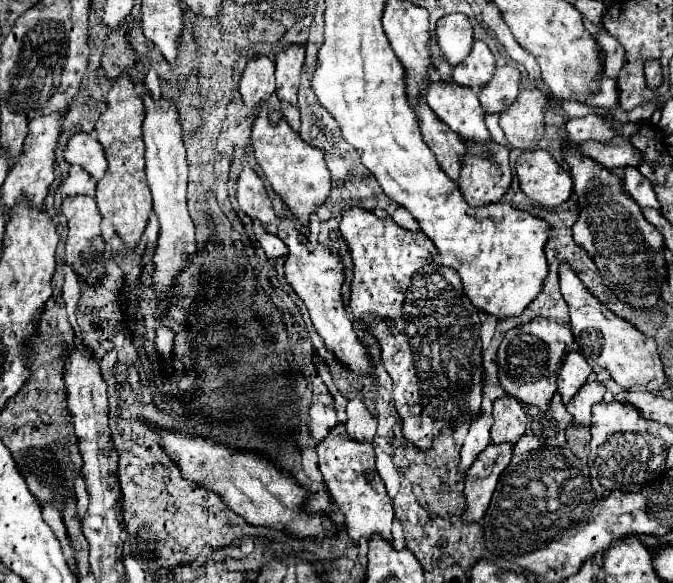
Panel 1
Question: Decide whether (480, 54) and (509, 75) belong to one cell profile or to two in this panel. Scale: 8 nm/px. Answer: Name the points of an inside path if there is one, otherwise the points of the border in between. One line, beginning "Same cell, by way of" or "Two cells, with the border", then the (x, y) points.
Two cells, with the border (478, 91), (484, 85), (486, 85), (486, 83), (490, 82), (490, 79), (492, 79), (495, 73), (495, 66)

